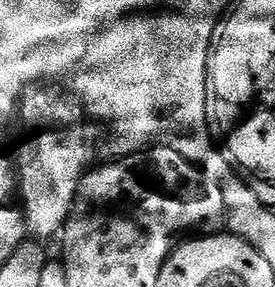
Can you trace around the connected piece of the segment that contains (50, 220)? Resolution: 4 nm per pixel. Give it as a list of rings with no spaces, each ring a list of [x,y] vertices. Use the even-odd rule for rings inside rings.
[[[32,87],[25,92],[19,106],[19,120],[36,129],[52,129],[55,125],[68,125],[53,133],[40,133],[24,149],[24,158],[18,161],[18,197],[24,200],[22,212],[27,232],[33,238],[45,239],[63,230],[68,222],[72,204],[80,182],[93,168],[92,156],[96,153],[96,131],[90,125],[76,125],[82,117],[79,104],[67,92],[59,93],[56,87]]]

